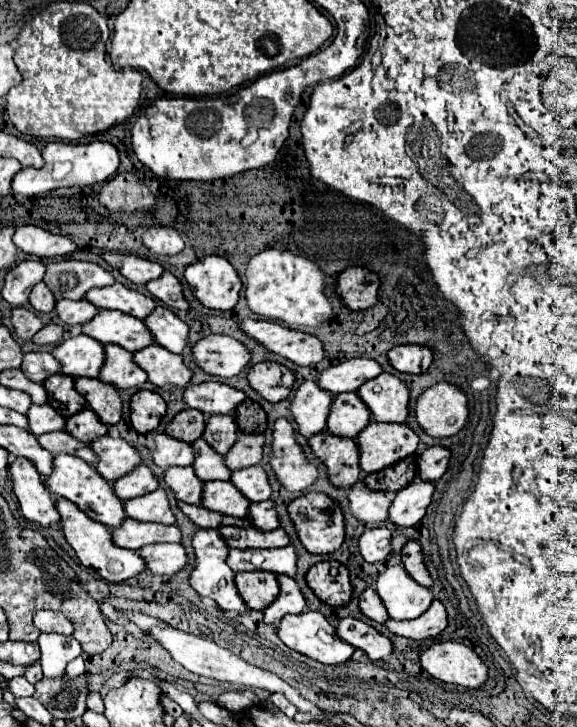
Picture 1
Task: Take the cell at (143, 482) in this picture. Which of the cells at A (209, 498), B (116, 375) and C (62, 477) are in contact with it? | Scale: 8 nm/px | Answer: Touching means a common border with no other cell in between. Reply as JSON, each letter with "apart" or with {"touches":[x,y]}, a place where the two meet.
{"A":"apart","B":"apart","C":{"touches":[115,494]}}

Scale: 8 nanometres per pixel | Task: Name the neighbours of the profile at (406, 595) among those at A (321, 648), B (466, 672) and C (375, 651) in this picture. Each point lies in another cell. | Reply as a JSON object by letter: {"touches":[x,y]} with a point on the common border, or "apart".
{"A":"apart","B":"apart","C":"apart"}

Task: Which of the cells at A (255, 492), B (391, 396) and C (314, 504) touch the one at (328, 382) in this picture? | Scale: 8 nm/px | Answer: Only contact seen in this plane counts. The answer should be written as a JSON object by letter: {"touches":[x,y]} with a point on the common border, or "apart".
{"A":"apart","B":{"touches":[367,380]},"C":"apart"}

